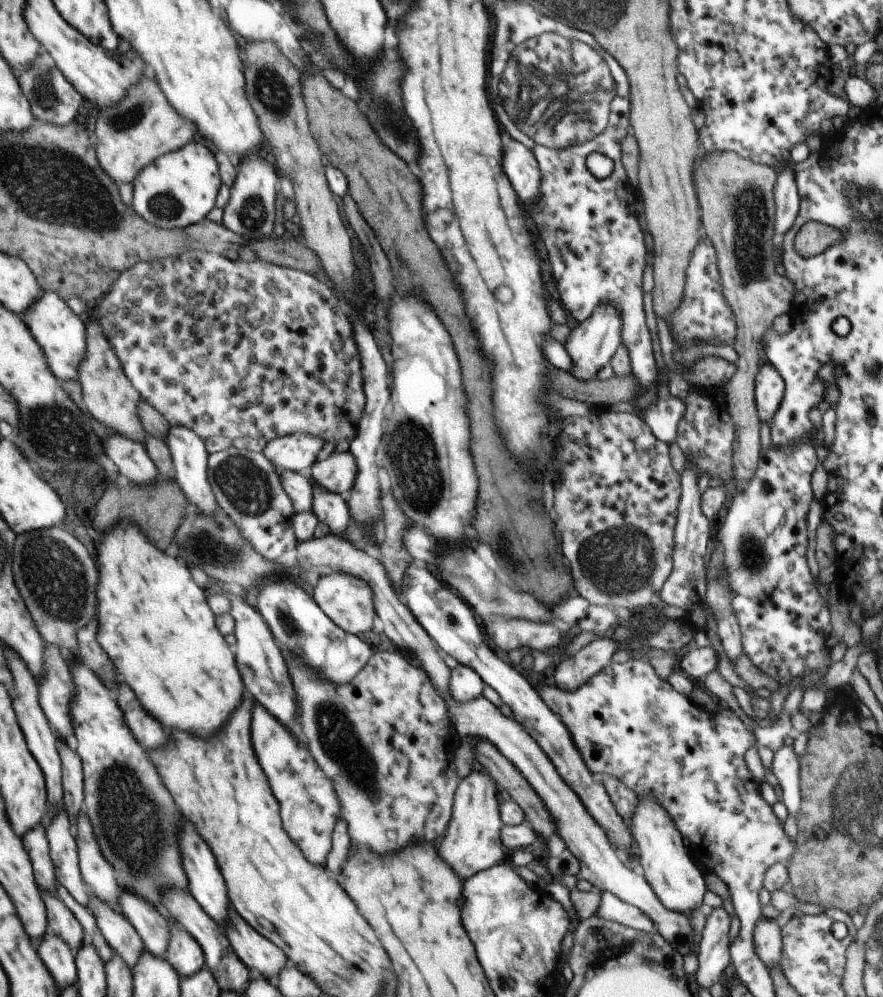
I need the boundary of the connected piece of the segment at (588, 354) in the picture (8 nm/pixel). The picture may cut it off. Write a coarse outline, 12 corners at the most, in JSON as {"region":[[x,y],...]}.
{"region":[[607,303],[569,331],[568,372],[595,379],[621,345],[621,316]]}

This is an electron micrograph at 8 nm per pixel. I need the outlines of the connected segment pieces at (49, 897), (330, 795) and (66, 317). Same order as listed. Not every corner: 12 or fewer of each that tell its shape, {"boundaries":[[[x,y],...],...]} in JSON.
{"boundaries":[[[41,890],[49,929],[76,956],[85,942],[84,926],[57,894]],[[256,706],[253,744],[285,828],[327,868],[342,818],[334,782],[299,738]],[[44,291],[22,318],[60,380],[79,382],[86,318]]]}

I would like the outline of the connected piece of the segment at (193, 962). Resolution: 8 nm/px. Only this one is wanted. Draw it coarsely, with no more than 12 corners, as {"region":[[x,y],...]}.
{"region":[[179,921],[166,959],[182,978],[206,966],[204,948]]}

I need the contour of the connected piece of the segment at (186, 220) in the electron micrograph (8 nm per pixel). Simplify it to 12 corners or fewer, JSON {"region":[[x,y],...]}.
{"region":[[195,139],[148,164],[134,209],[164,230],[215,208],[223,184]]}

